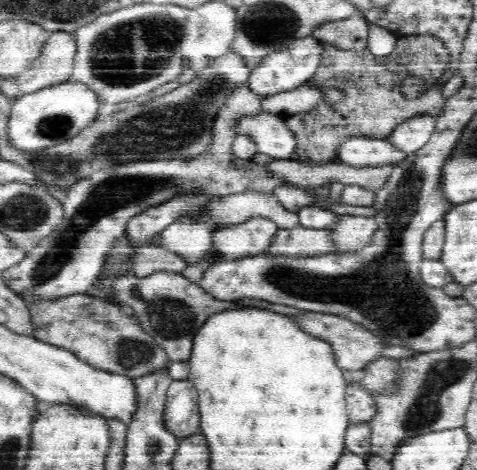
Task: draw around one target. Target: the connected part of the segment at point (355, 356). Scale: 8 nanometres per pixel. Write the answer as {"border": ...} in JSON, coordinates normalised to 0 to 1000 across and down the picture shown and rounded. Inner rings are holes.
{"border":[[[646,662],[639,668],[610,672],[608,681],[623,685],[623,691],[629,691],[629,700],[637,700],[637,706],[696,734],[696,753],[704,760],[704,774],[721,791],[761,785],[771,772],[788,766],[792,753],[811,738],[809,730],[797,723],[797,717],[788,717],[788,711],[778,709],[759,691],[748,691],[704,670]]]}

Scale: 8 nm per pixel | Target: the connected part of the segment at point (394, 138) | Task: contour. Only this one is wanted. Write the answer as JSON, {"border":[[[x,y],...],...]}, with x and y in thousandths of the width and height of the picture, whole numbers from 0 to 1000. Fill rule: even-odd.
{"border":[[[881,243],[868,251],[855,251],[851,260],[836,264],[818,285],[805,289],[811,302],[826,304],[845,326],[881,319],[893,311],[899,294],[914,277],[914,249],[904,243]]]}

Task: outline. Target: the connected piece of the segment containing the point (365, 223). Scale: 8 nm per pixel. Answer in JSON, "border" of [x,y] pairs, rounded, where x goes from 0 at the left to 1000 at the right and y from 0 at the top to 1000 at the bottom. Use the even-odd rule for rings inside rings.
{"border":[[[717,457],[688,487],[700,509],[700,530],[709,538],[730,538],[765,528],[790,485],[784,462]]]}

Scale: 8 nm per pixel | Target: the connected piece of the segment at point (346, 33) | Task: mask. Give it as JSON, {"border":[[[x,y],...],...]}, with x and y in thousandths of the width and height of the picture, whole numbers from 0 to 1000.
{"border":[[[753,30],[686,47],[654,64],[654,79],[677,94],[696,94],[717,106],[767,106],[774,89],[776,53]]]}

